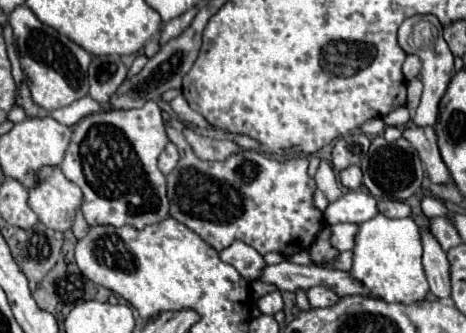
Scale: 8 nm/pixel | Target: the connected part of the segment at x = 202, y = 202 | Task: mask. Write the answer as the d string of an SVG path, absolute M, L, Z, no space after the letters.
M162 112L162 116L164 116L166 134L180 152L180 162L174 168L174 172L168 176L168 198L170 198L172 218L186 224L190 230L194 230L202 240L206 240L216 250L222 250L234 240L246 242L262 256L266 252L292 256L300 250L310 248L310 244L316 240L316 234L324 226L324 214L312 204L316 182L314 178L308 176L308 158L304 156L276 158L276 156L266 156L258 150L240 150L224 162L206 162L194 154L190 144L184 140L182 132L168 124L170 114Z

